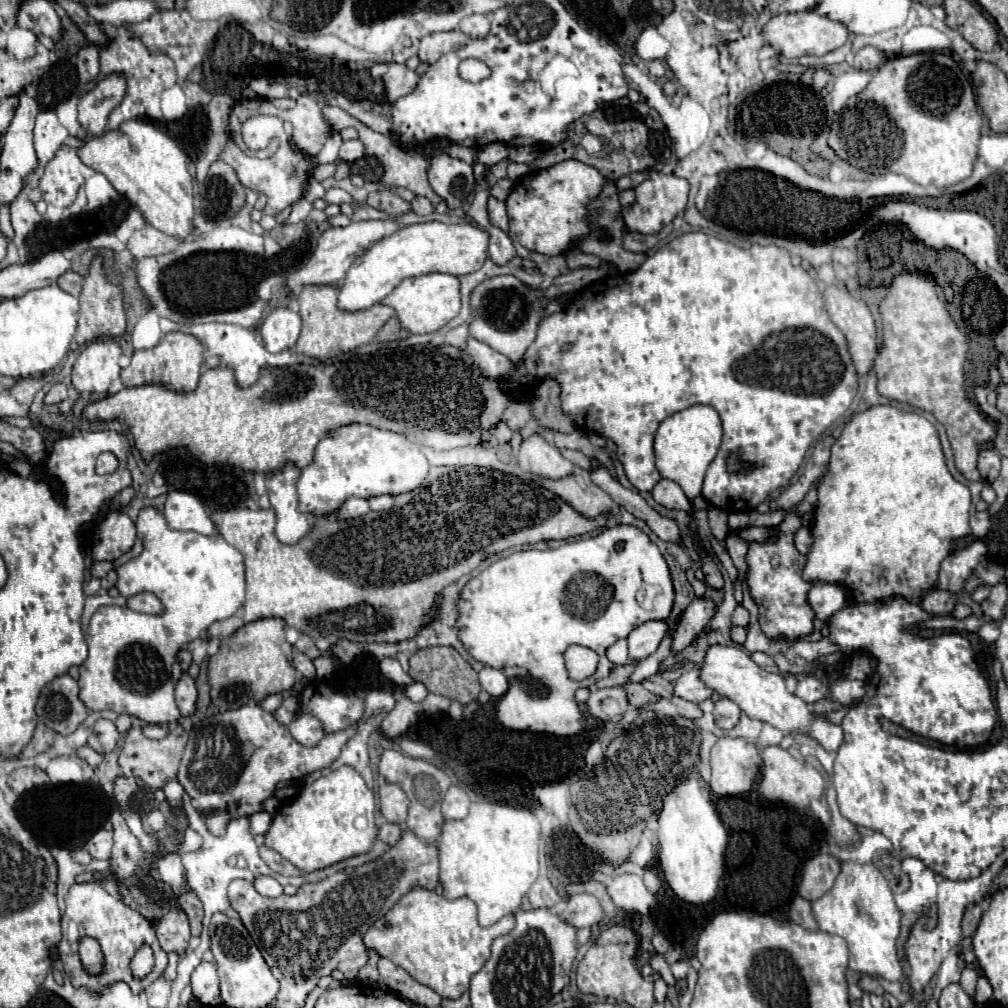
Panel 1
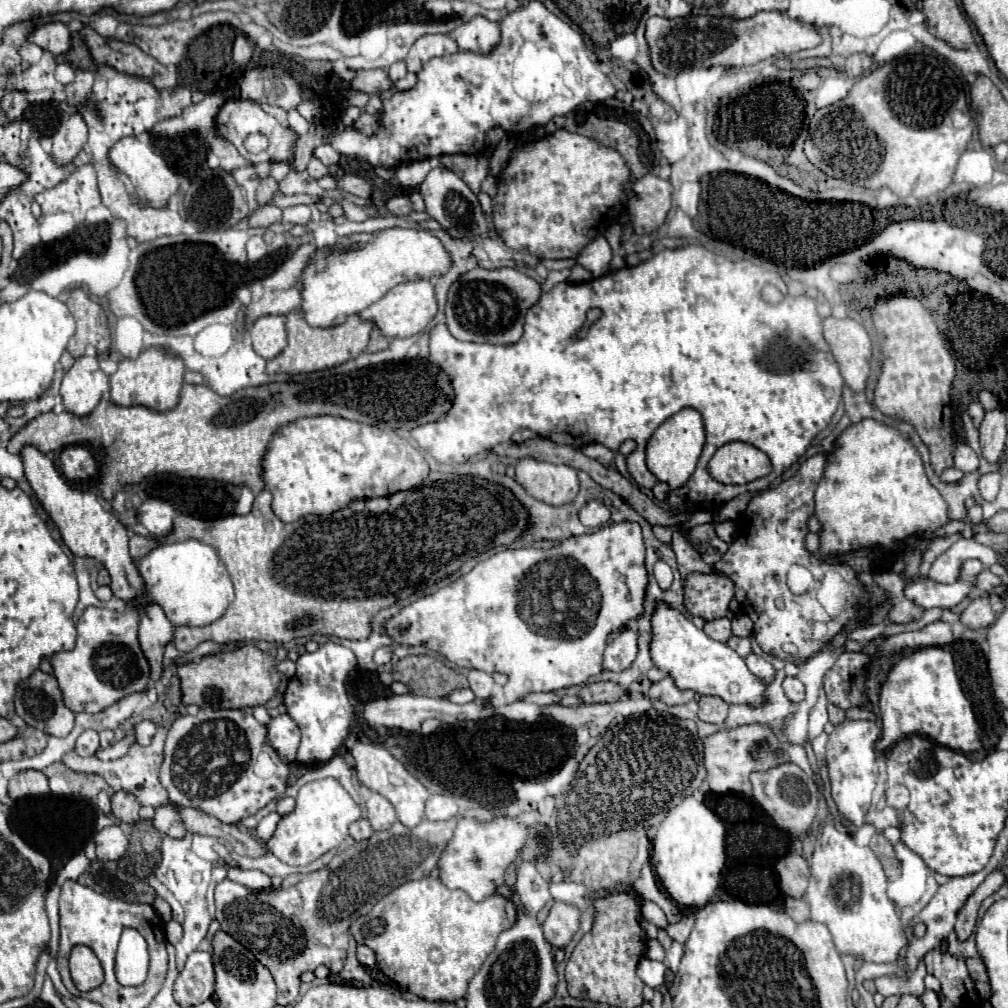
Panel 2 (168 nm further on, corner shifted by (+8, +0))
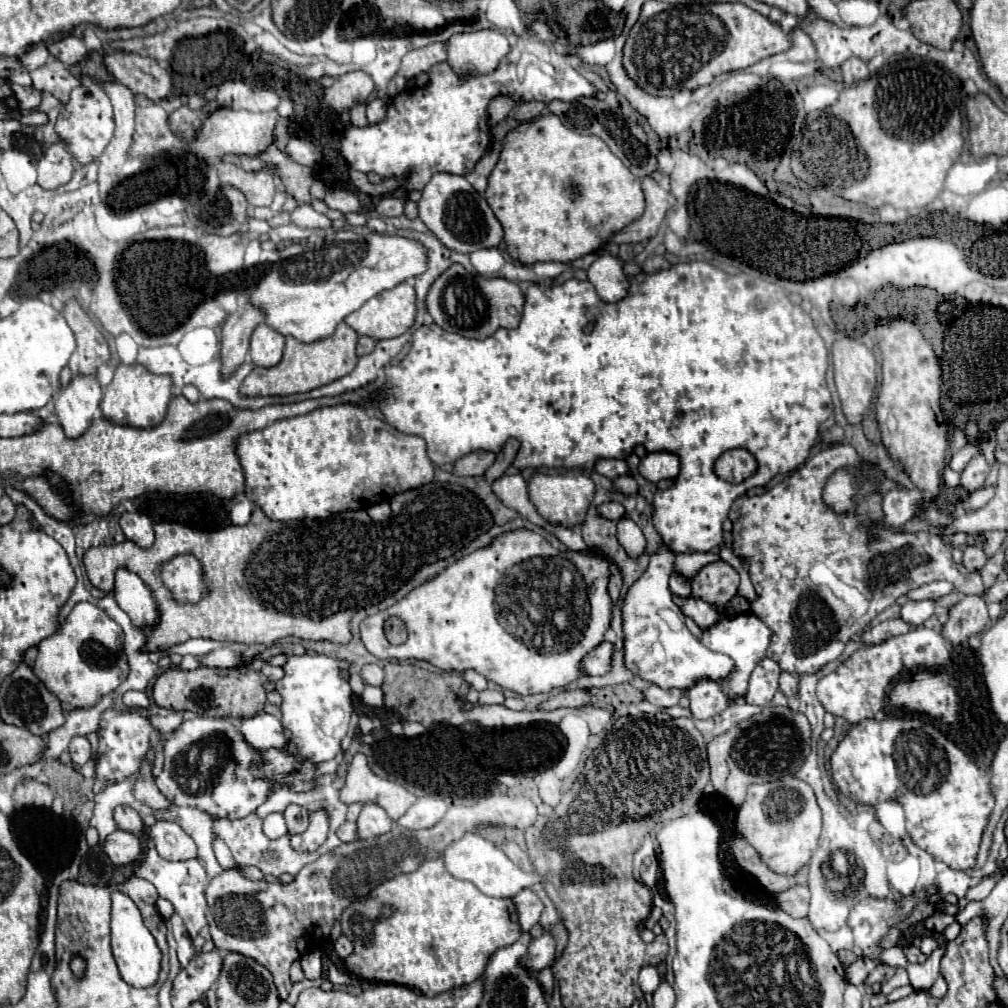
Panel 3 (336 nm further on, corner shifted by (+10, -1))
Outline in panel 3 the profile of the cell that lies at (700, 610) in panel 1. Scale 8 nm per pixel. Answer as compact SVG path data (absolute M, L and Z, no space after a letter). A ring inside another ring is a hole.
M720 559L716 563L702 567L700 573L692 577L692 595L712 605L724 607L736 595L738 583L738 571Z

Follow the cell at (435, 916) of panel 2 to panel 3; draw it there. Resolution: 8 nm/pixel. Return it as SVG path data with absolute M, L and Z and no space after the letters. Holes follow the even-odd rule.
M442 857L426 859L416 871L386 879L376 889L372 889L366 899L350 903L342 911L340 923L342 933L352 941L354 947L352 955L344 959L344 967L350 973L366 981L406 985L424 993L426 997L434 997L476 981L484 973L492 953L516 943L522 935L512 899L488 897L472 883L452 877L444 867Z

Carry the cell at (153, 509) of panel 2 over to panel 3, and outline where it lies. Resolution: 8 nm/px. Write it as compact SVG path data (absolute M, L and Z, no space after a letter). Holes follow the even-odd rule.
M122 513L120 517L122 533L128 541L134 541L140 549L148 549L154 543L152 521L142 513Z

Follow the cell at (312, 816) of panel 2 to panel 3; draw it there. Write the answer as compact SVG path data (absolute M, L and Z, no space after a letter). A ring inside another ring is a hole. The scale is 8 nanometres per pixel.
M324 809L310 813L310 827L300 833L300 835L292 835L294 841L294 849L298 851L314 851L318 849L328 835L328 815Z

